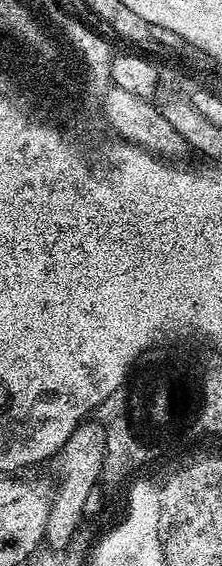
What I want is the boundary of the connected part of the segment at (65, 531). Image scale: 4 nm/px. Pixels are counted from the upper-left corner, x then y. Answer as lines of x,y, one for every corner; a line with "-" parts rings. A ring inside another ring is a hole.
84,422
79,425
63,449
54,457
53,464
59,467
59,476
63,479
63,488
56,487
51,498
51,509
49,510
49,522
47,523
46,543
52,544
58,550
66,549
67,543
75,536
75,532
84,523
83,511
87,508
87,499
91,491
97,488
102,474
102,459
107,453
105,444
106,427
102,423
91,424

